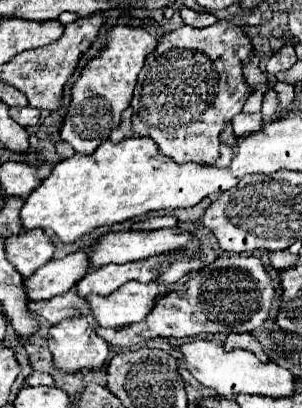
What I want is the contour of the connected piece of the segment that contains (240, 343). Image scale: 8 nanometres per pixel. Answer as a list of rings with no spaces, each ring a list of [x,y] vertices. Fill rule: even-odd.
[[[230,333],[230,335],[226,337],[224,347],[228,347],[228,351],[234,351],[234,349],[246,349],[246,351],[252,351],[262,363],[268,361],[268,355],[264,353],[260,341],[258,341],[252,333]]]

